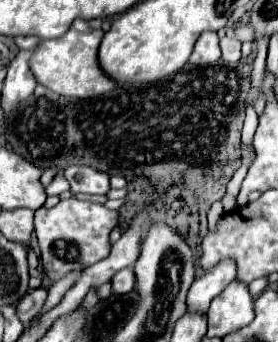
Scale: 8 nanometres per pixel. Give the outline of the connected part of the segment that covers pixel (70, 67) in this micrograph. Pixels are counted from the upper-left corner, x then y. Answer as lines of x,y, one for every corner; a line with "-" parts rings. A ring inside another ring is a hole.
75,20
67,30
67,34
63,34
61,38
39,42
39,46
33,50
29,58
29,68
39,84
61,96
69,96
69,98
101,96
117,88
117,84
103,74
97,62
97,48
101,44
101,38
103,38
103,30
93,30
85,20

